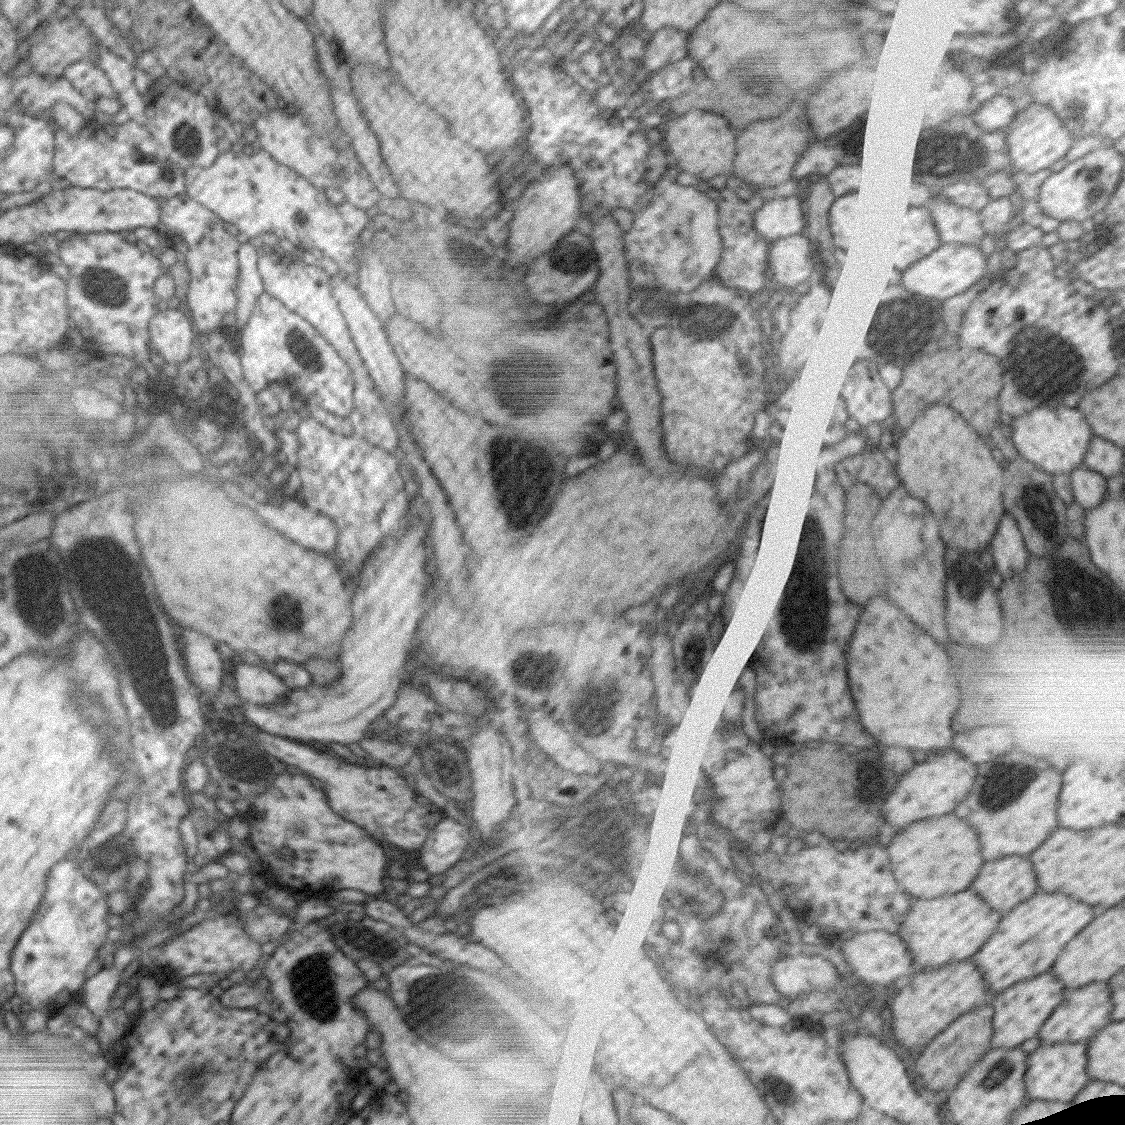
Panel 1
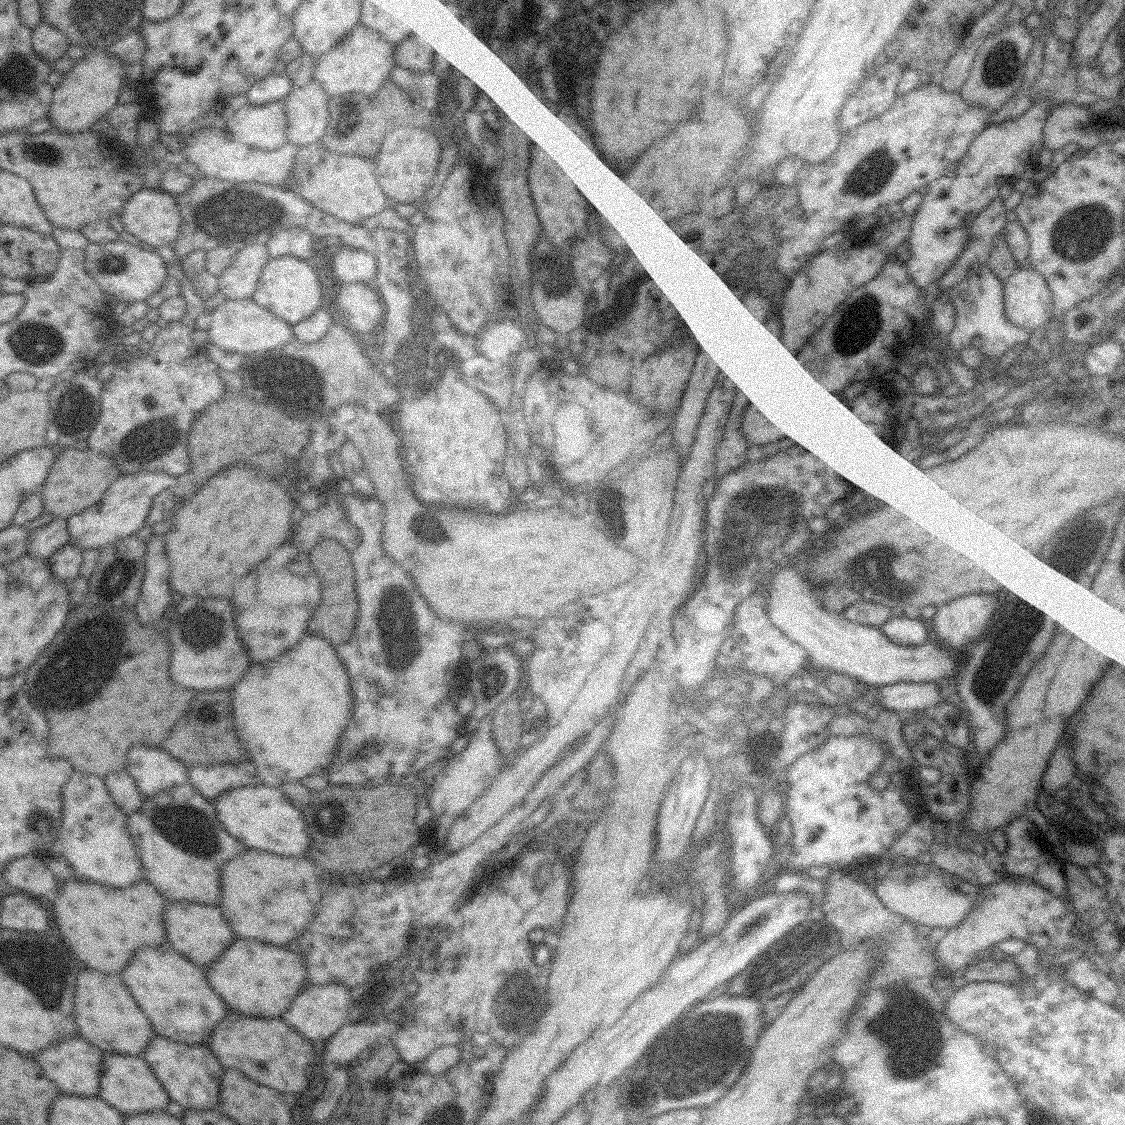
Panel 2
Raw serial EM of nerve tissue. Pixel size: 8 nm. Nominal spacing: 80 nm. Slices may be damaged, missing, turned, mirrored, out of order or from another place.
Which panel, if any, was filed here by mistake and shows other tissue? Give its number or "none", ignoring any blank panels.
none

